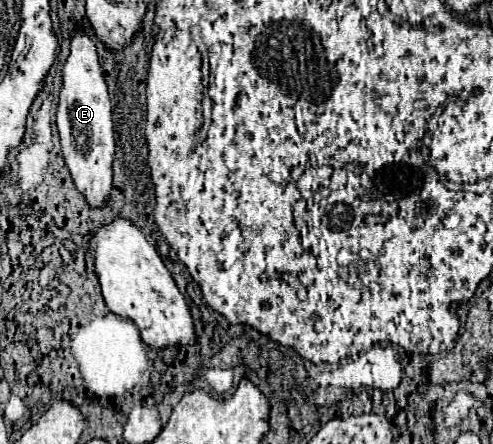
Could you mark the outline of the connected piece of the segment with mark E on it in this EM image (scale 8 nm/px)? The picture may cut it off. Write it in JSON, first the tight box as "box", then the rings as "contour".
{"box":[57,33,115,207],"contour":[[[73,33],[71,55],[63,67],[63,89],[59,97],[57,111],[57,129],[61,137],[63,157],[71,171],[77,191],[85,197],[89,207],[105,207],[111,187],[113,187],[113,153],[115,153],[115,131],[113,131],[113,113],[111,101],[107,95],[107,85],[97,61],[97,51],[93,41],[81,33]]]}

